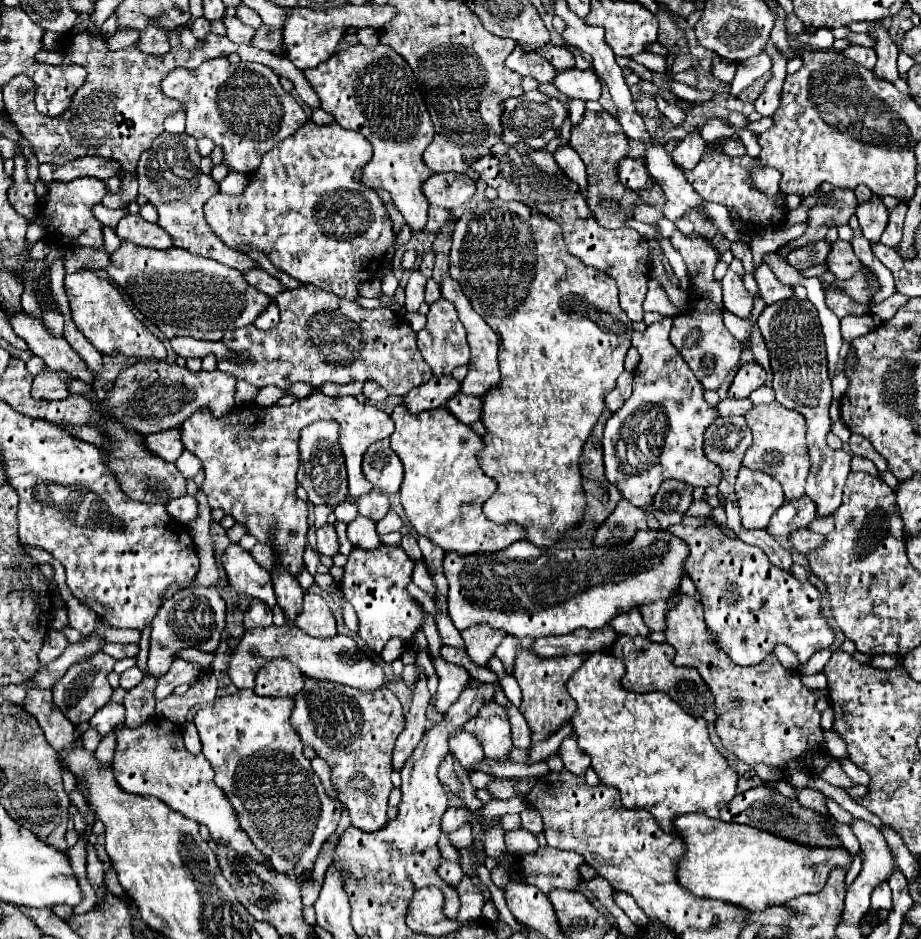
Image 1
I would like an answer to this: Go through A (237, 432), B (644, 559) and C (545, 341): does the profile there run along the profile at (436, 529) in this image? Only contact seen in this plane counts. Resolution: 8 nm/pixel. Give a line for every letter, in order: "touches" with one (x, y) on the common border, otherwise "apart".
A: touches (393, 423)
B: touches (485, 552)
C: touches (494, 493)

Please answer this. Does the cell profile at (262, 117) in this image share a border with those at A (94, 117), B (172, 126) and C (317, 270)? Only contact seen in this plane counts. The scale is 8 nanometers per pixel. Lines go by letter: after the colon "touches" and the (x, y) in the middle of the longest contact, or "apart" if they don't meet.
A: touches (188, 68)
B: touches (184, 122)
C: touches (274, 146)

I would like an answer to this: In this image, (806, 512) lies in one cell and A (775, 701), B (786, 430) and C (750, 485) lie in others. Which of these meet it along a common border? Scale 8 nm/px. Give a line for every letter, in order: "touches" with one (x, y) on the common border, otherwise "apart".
A: apart
B: touches (795, 499)
C: touches (774, 513)

